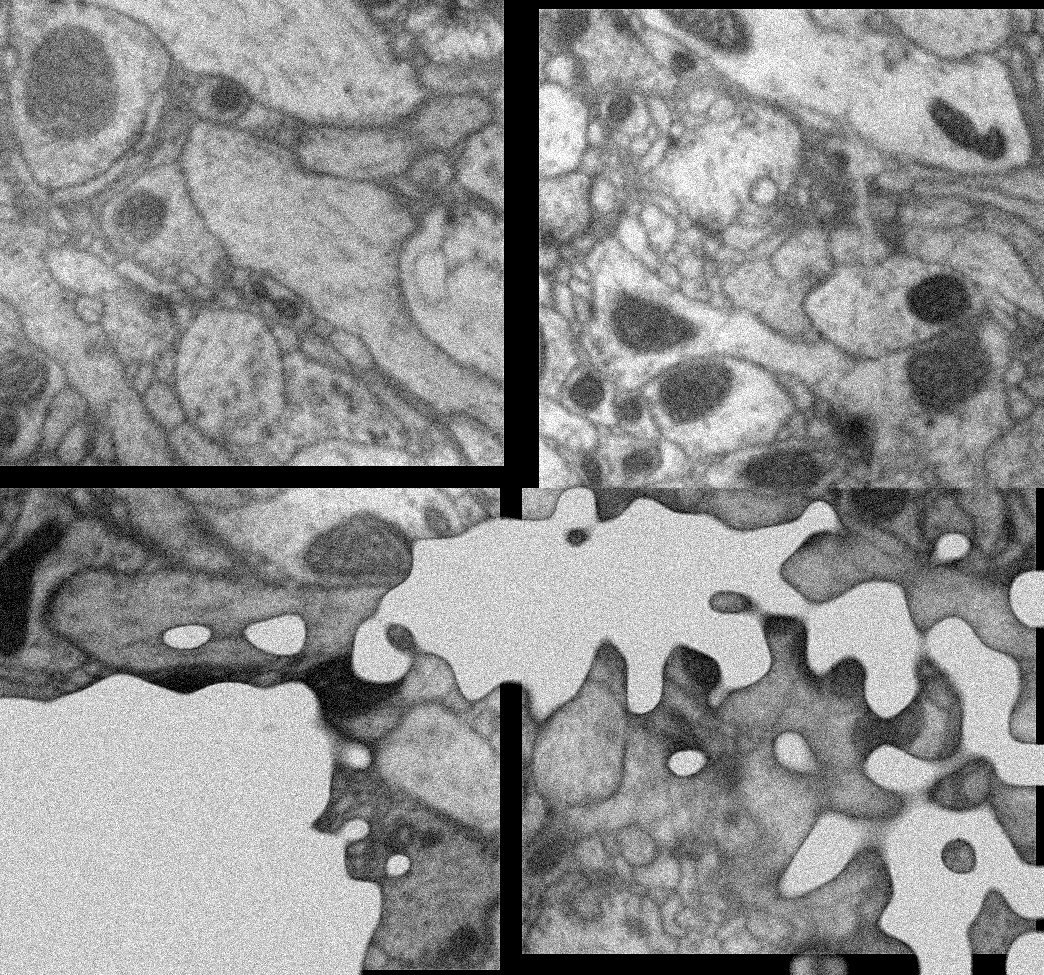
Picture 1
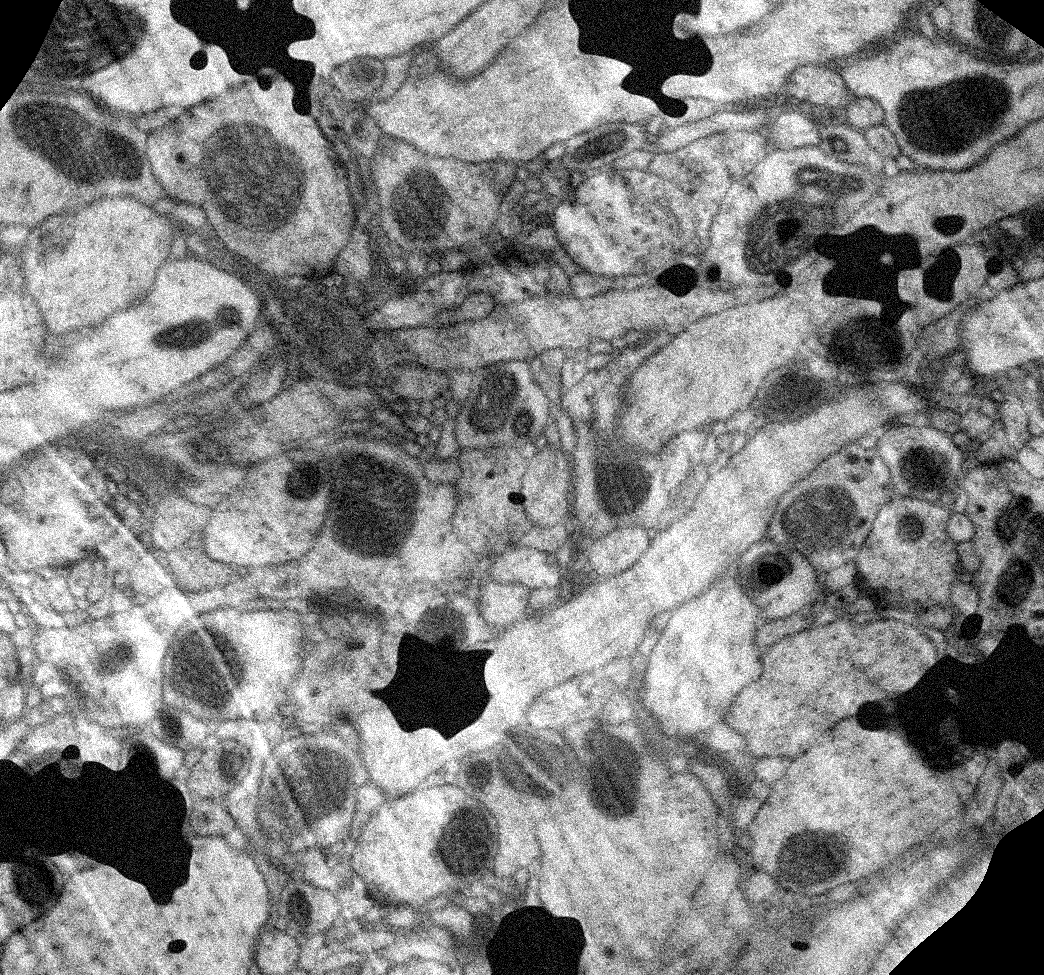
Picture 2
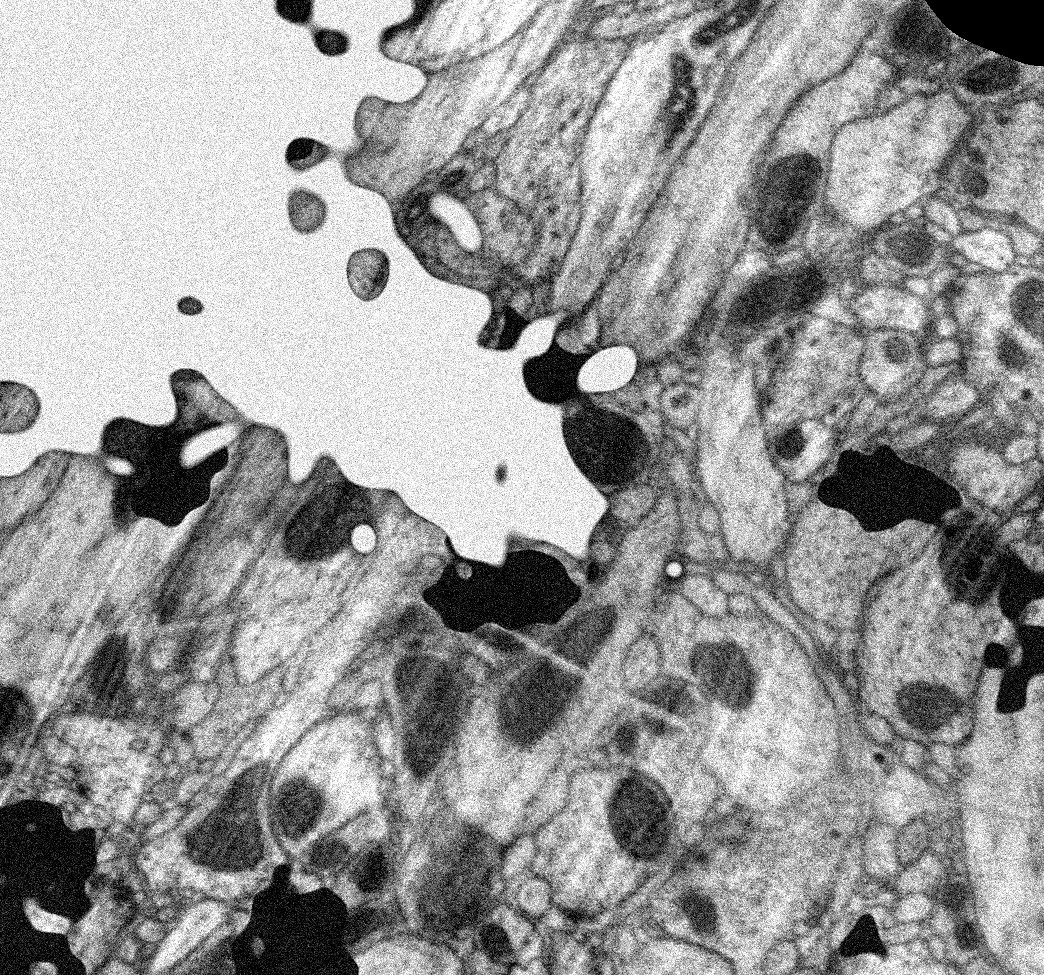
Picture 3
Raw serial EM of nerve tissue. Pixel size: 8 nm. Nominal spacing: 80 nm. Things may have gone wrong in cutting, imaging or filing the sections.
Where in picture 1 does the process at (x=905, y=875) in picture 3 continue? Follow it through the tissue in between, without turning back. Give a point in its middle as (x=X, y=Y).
(x=738, y=949)

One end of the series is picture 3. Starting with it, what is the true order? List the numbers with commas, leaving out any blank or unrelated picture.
3, 1, 2

